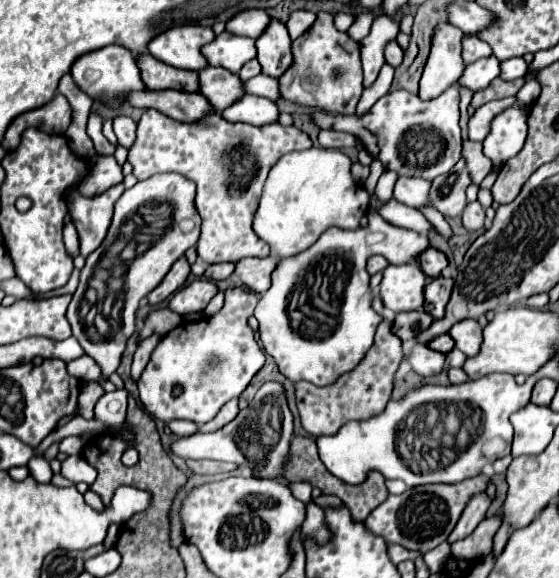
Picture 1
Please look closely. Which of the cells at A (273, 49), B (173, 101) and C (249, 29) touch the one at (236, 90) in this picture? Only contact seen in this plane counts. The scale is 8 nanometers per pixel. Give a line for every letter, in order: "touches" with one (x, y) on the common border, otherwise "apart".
A: apart
B: touches (208, 100)
C: apart

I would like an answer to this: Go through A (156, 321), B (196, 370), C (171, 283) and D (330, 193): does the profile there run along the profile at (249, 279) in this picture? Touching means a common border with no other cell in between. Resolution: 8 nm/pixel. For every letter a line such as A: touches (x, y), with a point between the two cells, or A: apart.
A: apart
B: touches (251, 290)
C: apart
D: touches (275, 258)

